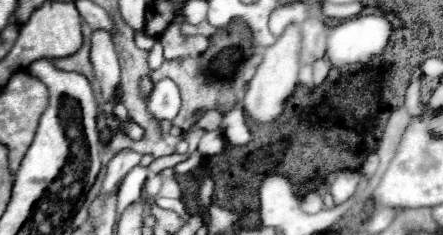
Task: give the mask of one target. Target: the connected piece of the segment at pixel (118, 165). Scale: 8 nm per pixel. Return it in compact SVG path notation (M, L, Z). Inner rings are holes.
M122 150L120 154L116 154L108 168L106 168L106 178L104 178L104 186L102 186L102 196L108 196L108 194L116 194L124 176L140 164L140 154L136 152L130 152L130 150Z

